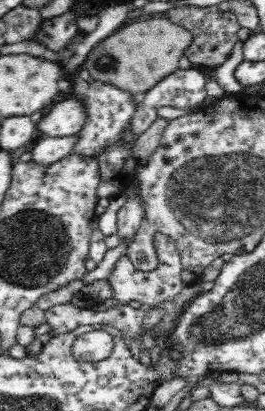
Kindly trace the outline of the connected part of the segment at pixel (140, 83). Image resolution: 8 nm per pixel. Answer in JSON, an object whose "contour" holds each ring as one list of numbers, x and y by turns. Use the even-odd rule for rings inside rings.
{"contour":[[162,16,145,17,122,26,96,44,84,61,83,68,94,81,115,86,117,90,133,94,133,97,145,94,179,69,179,57,184,54,192,38,185,28,169,23]]}

